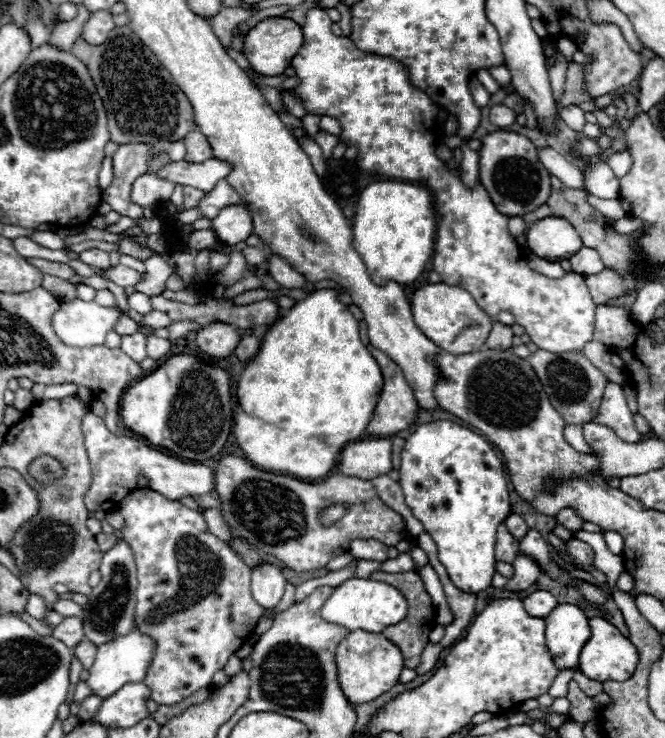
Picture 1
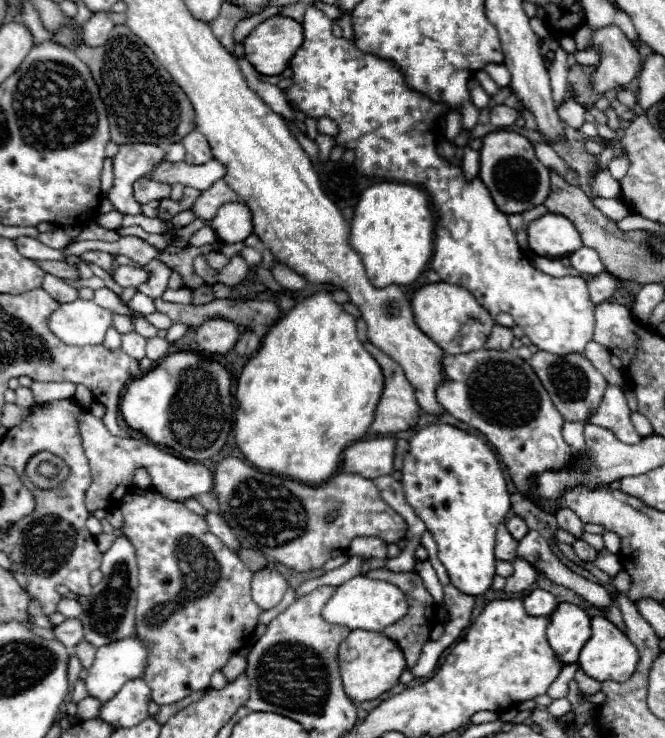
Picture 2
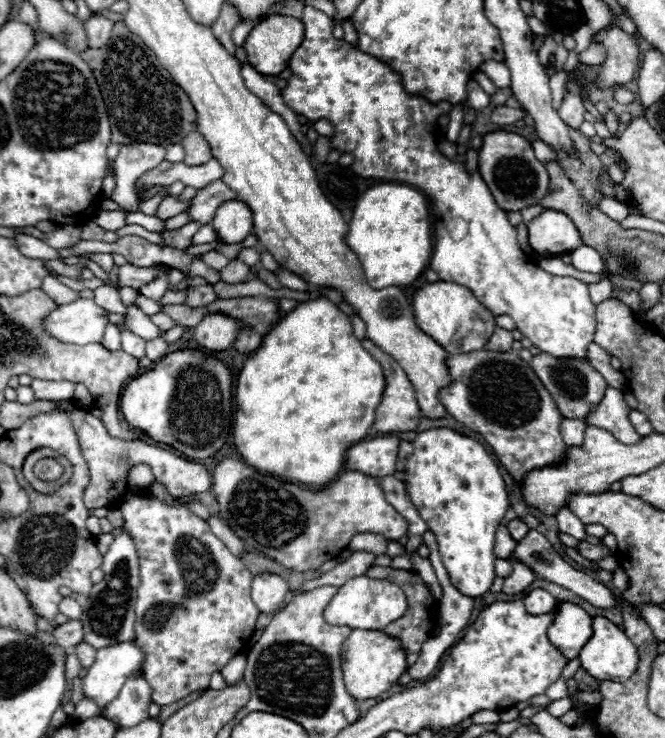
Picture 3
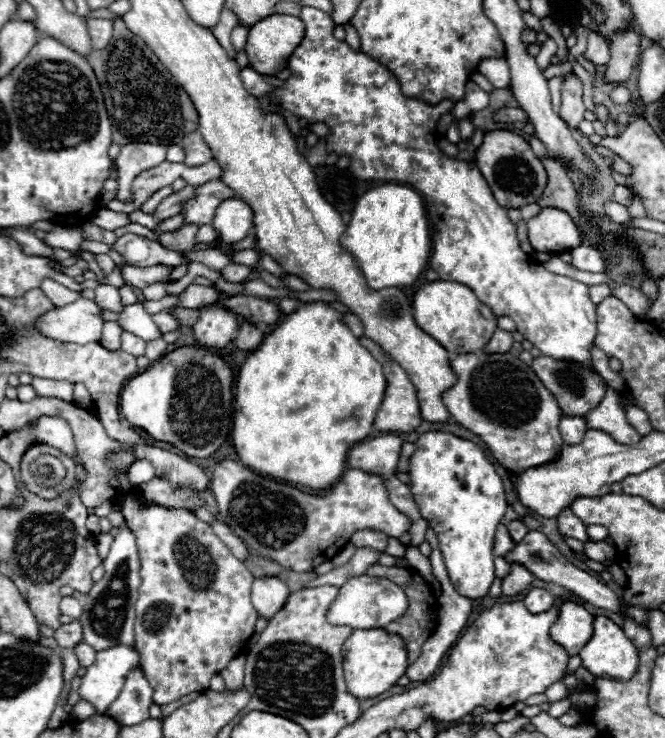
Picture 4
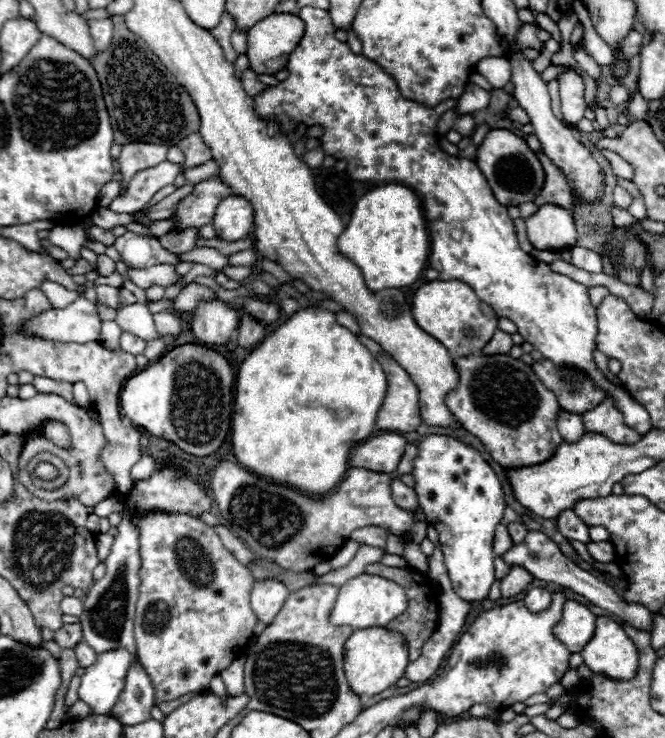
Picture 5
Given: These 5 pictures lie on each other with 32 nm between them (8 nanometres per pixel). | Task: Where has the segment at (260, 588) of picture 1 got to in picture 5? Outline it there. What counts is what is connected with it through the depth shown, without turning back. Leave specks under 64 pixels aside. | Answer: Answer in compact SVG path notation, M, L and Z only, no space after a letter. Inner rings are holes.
M274 578L256 580L254 590L250 594L250 604L254 608L256 618L268 626L274 620L274 616L282 610L288 594L290 590L284 582L276 582Z

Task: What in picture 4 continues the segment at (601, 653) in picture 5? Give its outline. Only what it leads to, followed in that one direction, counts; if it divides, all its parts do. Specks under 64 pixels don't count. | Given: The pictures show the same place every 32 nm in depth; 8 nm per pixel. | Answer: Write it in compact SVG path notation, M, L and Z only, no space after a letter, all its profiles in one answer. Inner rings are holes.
M596 616L594 638L580 650L580 658L592 676L624 682L636 674L636 652L636 646L618 624L606 616Z

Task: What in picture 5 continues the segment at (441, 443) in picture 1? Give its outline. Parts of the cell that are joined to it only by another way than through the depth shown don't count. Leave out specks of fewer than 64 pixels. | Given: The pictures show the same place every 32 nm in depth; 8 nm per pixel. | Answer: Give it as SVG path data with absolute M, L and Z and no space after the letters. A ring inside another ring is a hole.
M428 434L418 444L418 458L414 458L412 476L414 476L414 494L418 498L418 506L428 518L426 522L434 526L440 536L440 550L444 554L444 564L448 568L448 576L456 594L468 602L486 598L490 592L490 586L496 580L494 578L494 552L492 552L494 530L500 524L506 510L504 490L496 472L474 446L462 440L456 440L452 436Z

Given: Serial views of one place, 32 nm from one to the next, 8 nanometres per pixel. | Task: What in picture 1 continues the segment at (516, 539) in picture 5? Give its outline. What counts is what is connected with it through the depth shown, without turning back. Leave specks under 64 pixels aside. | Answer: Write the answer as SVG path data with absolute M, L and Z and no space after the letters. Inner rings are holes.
M514 512L504 520L504 524L506 524L506 528L510 530L510 534L512 534L514 538L522 538L526 532L528 532L528 526L526 526L526 522L522 516L518 516L518 514L514 514Z

